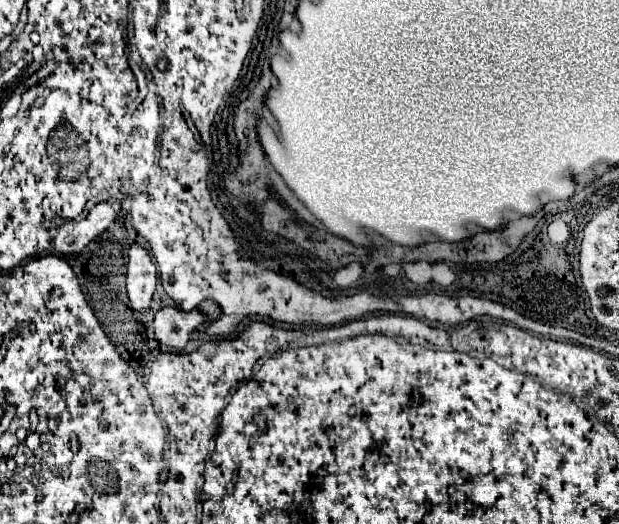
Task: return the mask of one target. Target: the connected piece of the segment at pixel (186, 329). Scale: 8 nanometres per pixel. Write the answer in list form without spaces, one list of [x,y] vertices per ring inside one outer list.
[[[163,308],[155,314],[155,338],[169,346],[173,352],[181,352],[195,328],[203,322],[203,314],[199,310],[179,310],[179,308]]]

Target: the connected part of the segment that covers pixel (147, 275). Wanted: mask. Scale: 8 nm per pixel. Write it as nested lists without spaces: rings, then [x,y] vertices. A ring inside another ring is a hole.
[[[131,246],[129,250],[129,264],[127,264],[127,294],[131,308],[137,312],[147,312],[151,306],[151,298],[157,284],[157,270],[141,246]]]

